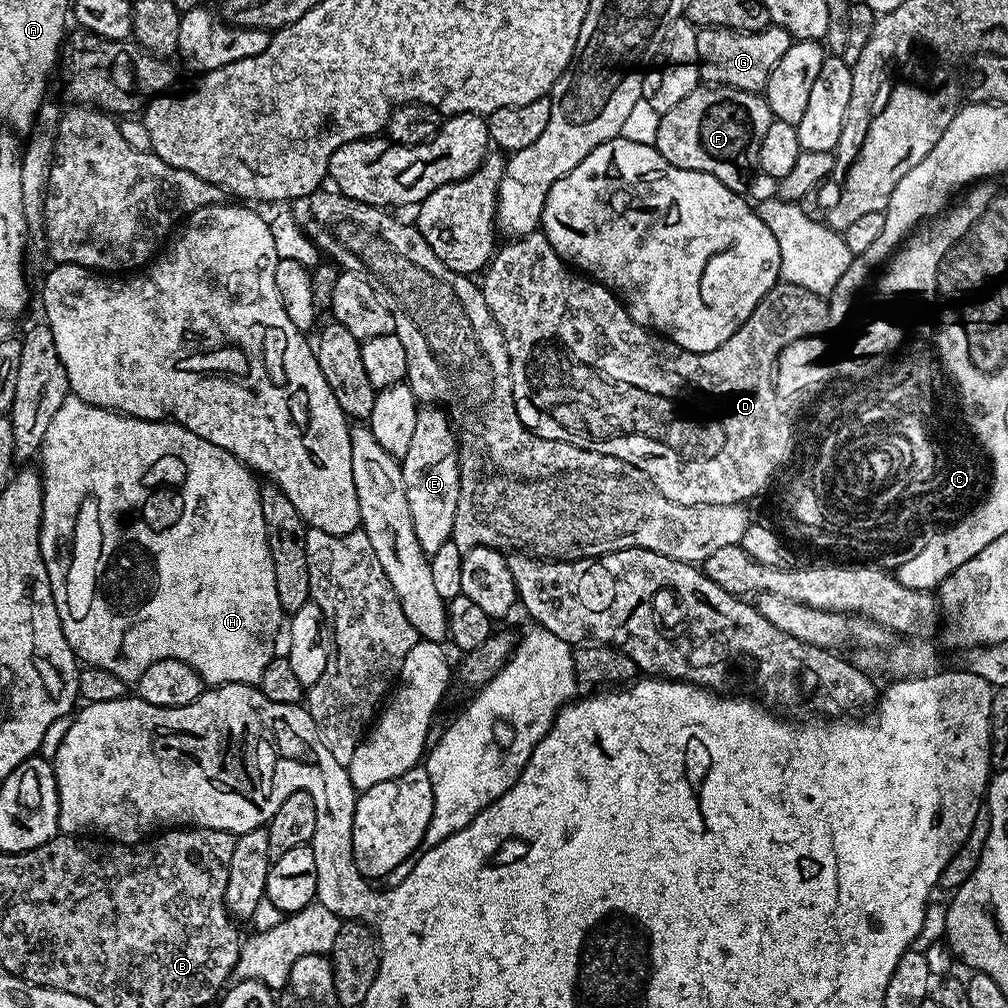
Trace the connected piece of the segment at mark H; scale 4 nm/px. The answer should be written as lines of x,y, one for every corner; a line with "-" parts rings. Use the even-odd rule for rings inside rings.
69,394
58,406
58,414
46,430
46,438
38,453
38,471
44,481
44,505
40,527
40,549
50,574
52,597
56,600
60,621
77,661
89,668
110,670
126,682
139,680
140,675
162,658
178,658
195,670
205,685
250,684
259,685
262,672
277,655
276,635
281,635
286,613
278,602
274,586
274,562
270,558
266,522
262,522
260,484
251,468
234,454
198,438
189,428
163,420
139,420
82,402
82,398

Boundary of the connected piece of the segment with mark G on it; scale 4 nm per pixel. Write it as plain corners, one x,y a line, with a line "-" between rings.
769,26
762,32
732,32
729,28
701,28
697,31
698,54
700,55
700,79
708,86
737,88
747,92
763,93
768,79
778,66
778,58
790,50
794,43
784,28

